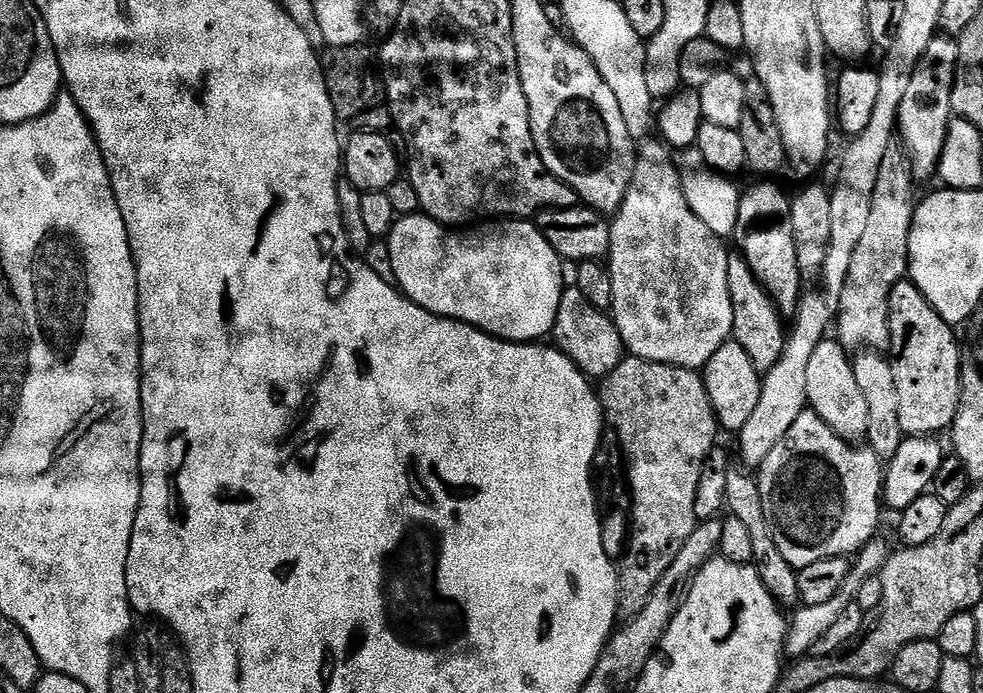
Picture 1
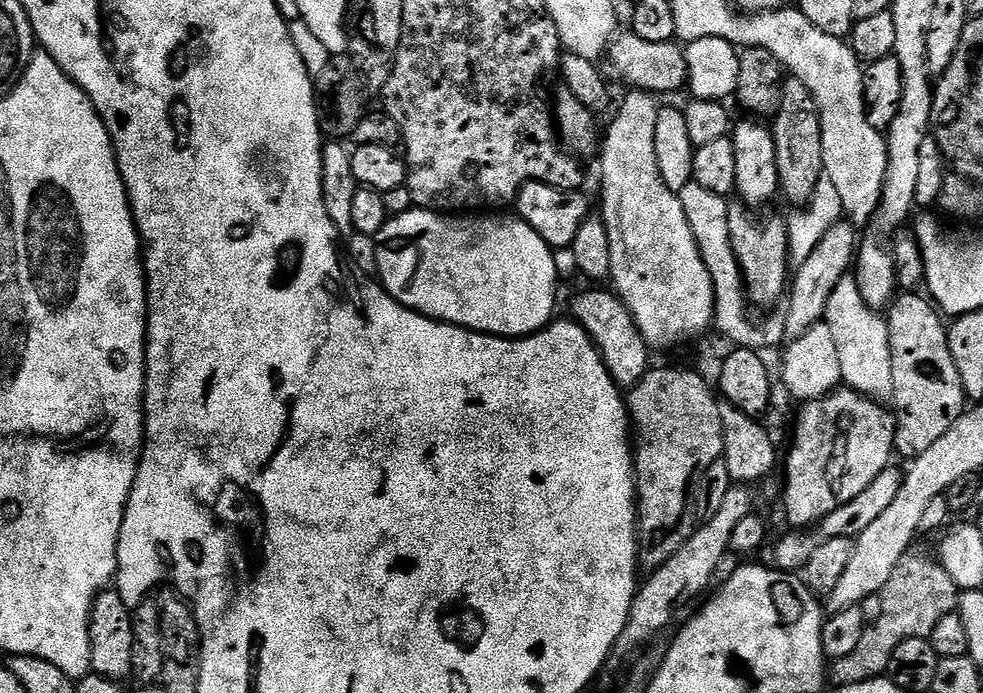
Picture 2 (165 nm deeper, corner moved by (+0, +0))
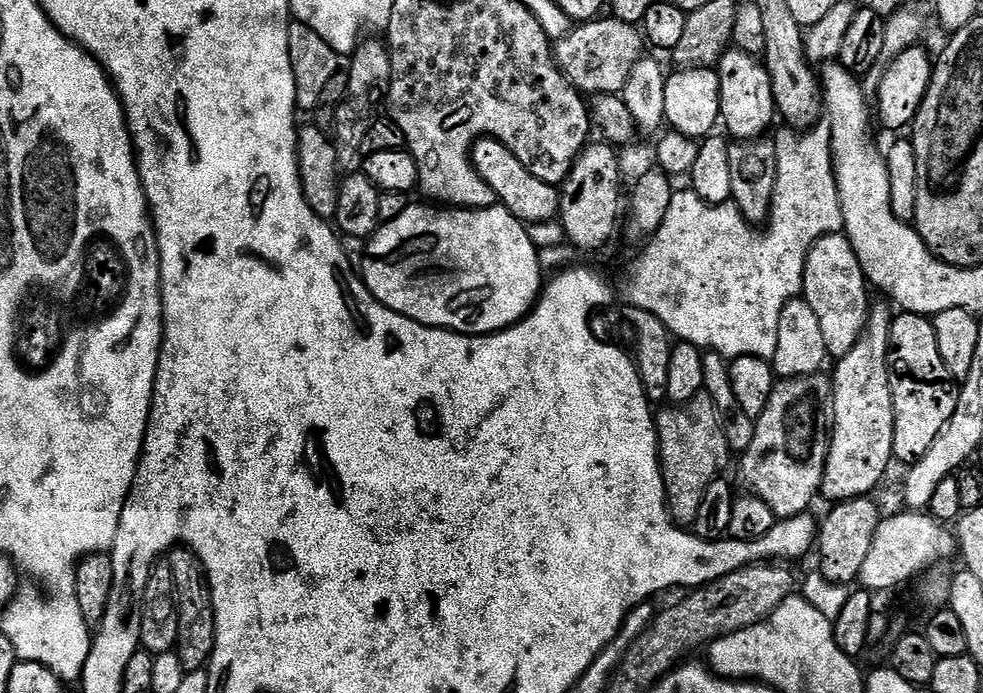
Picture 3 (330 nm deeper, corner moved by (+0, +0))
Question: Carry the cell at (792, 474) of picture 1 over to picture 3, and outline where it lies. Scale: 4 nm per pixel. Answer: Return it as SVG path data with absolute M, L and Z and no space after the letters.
M887 303L871 305L868 313L868 321L864 327L864 333L860 335L860 340L854 346L854 350L850 350L850 354L839 357L835 361L836 369L830 372L832 378L832 414L830 417L830 443L828 445L828 457L826 458L826 470L824 471L824 481L820 487L823 499L828 499L828 502L839 502L841 500L853 500L859 496L868 496L880 484L880 479L888 472L888 463L893 463L894 457L892 455L892 443L894 442L894 426L896 419L894 418L894 402L892 401L892 377L888 370L888 335L892 329L892 322L894 319L894 312Z

